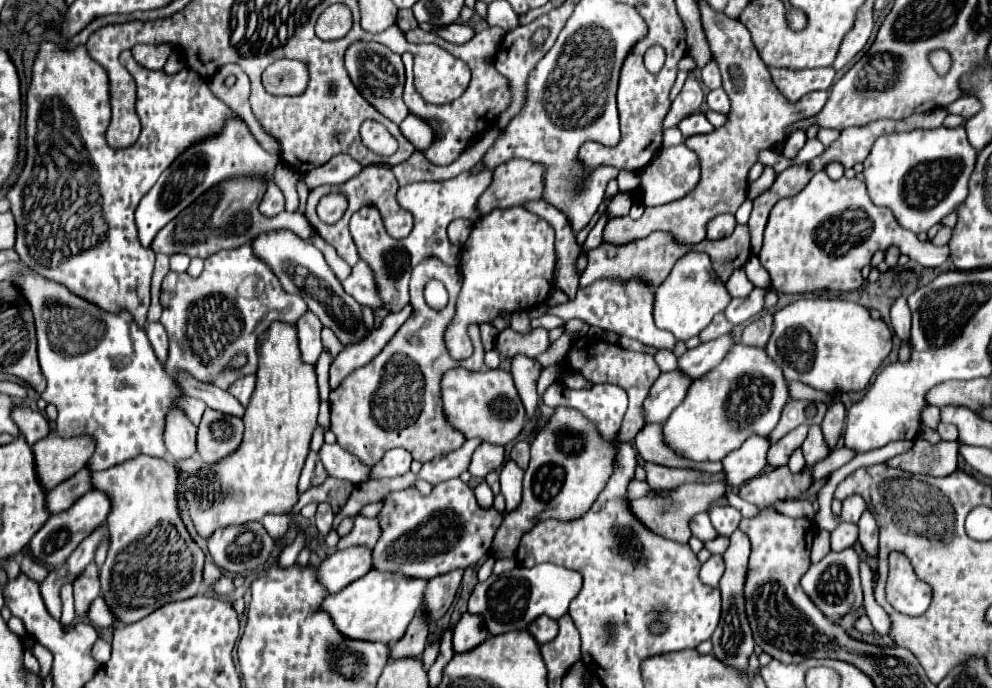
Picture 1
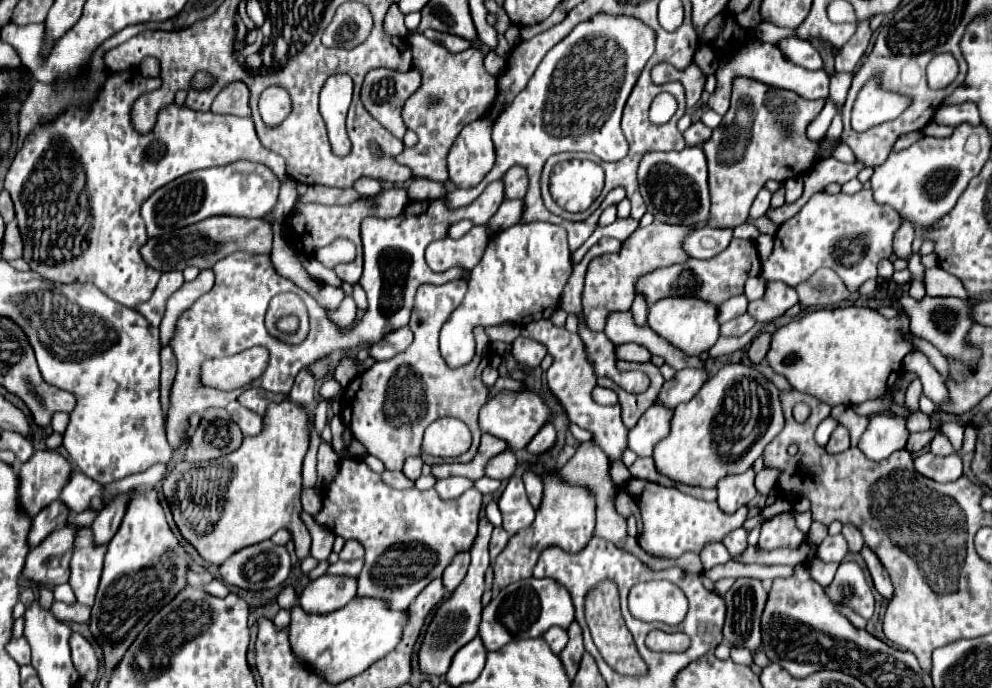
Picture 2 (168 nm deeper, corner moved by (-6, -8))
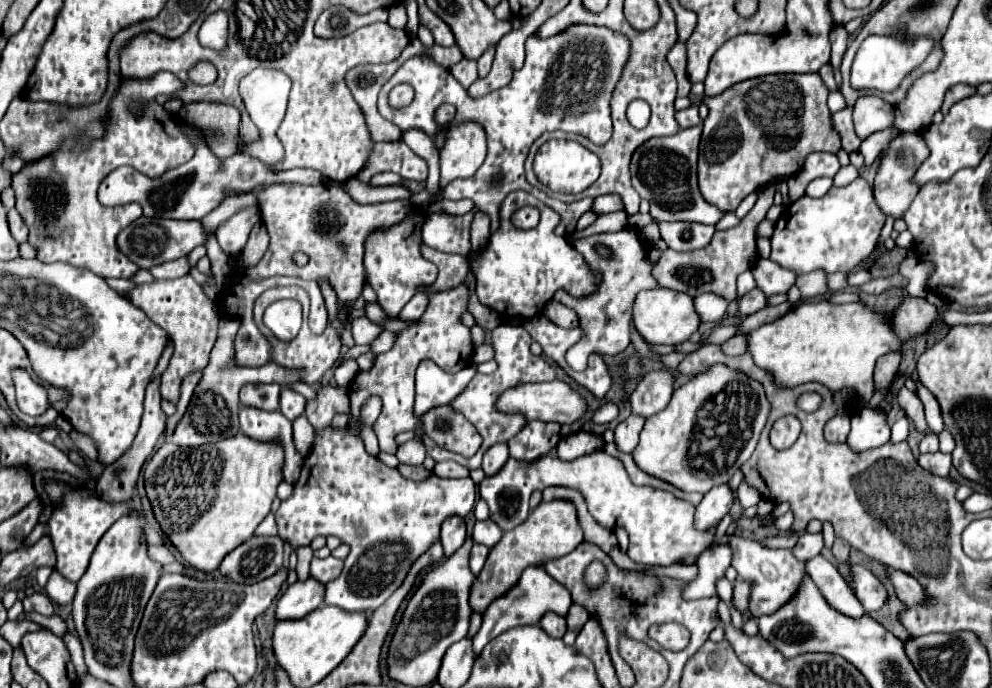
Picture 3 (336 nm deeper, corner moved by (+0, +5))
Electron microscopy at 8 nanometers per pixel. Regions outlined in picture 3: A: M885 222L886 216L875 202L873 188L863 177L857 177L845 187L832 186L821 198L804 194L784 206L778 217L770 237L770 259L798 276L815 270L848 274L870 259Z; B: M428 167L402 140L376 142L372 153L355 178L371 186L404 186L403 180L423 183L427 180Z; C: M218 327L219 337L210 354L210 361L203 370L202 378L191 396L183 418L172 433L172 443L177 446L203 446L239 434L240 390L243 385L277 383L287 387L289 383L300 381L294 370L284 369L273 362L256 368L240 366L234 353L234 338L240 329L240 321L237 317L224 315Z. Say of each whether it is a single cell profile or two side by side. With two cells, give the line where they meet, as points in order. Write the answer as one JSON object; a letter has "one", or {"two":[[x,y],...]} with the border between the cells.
{"A":"one","B":{"two":[[403,179],[397,173],[385,171],[374,175],[370,179],[370,183]]},"C":"one"}

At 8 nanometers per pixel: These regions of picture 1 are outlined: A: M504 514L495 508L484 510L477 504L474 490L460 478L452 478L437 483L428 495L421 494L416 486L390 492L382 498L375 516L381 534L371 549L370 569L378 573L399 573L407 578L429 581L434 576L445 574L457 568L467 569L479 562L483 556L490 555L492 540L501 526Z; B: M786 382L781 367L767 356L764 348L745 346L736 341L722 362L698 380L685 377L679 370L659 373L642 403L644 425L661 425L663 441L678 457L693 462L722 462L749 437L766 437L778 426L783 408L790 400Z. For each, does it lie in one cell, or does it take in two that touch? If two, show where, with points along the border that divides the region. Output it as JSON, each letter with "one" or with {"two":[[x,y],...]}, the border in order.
{"A":"one","B":{"two":[[692,380],[686,389],[684,397],[661,425]]}}

